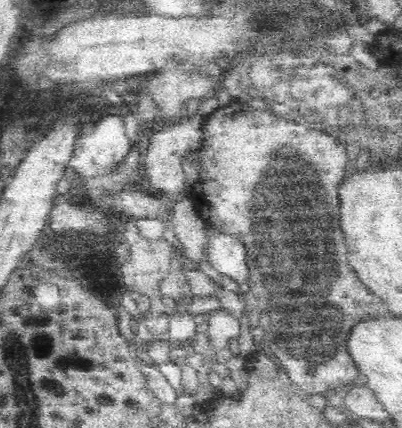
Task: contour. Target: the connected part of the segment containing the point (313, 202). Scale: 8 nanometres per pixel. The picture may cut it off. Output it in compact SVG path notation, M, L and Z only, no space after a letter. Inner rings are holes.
M231 99L223 107L214 109L209 115L204 116L202 138L200 138L198 150L198 162L200 162L200 171L198 171L196 180L188 191L188 197L194 203L197 213L204 218L208 224L214 229L222 230L225 233L238 237L245 246L246 264L247 264L247 280L250 284L250 292L256 294L256 310L261 315L269 318L270 330L266 334L265 342L271 349L273 354L279 359L280 366L289 376L293 387L304 395L312 393L323 393L330 389L345 391L351 386L352 382L357 378L359 371L355 367L353 360L347 354L346 339L350 332L351 326L360 319L367 317L368 313L377 315L384 308L376 302L376 296L366 288L365 284L360 282L357 272L349 263L347 257L347 246L343 237L343 230L339 223L339 178L342 176L342 168L346 168L346 144L342 140L338 140L332 133L322 132L318 127L310 127L298 121L284 119L276 113L266 108L253 107L249 101Z

